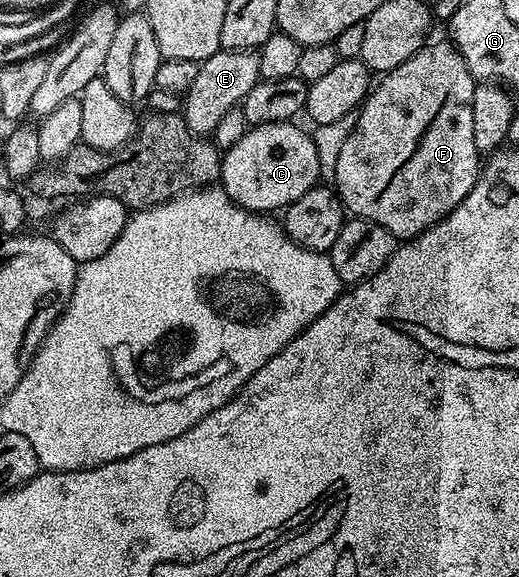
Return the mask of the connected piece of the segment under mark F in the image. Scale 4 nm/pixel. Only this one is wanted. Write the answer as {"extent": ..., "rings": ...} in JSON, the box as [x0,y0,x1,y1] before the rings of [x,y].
{"extent":[333,42,481,242],"rings":[[[450,42],[428,43],[380,80],[367,93],[357,112],[355,129],[341,145],[333,187],[352,217],[377,222],[406,242],[446,218],[477,182],[481,171],[481,153],[473,146],[473,90],[477,82]]]}

